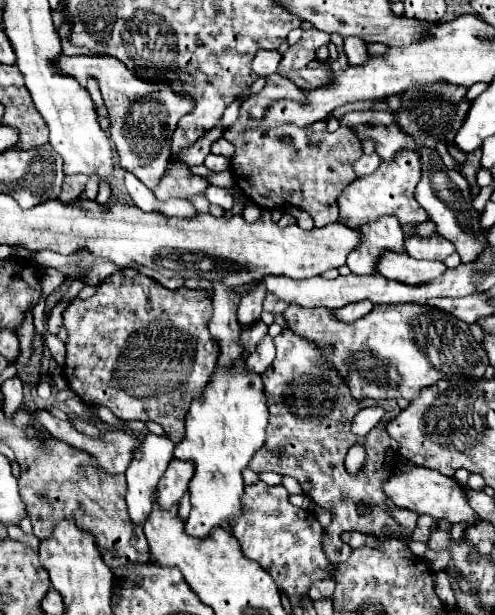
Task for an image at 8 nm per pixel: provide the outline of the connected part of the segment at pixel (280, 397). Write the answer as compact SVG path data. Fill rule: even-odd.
M283 329L283 333L275 337L275 347L277 347L277 357L269 365L269 369L261 375L263 383L265 383L265 395L267 395L267 405L269 405L271 419L269 419L269 425L267 425L265 445L255 453L249 469L253 469L255 473L273 471L273 473L289 475L289 477L297 479L299 485L303 487L305 495L309 495L319 507L331 511L331 515L333 515L333 521L329 525L331 533L333 531L335 533L345 533L345 531L367 533L367 531L373 531L375 535L379 535L383 527L389 527L395 533L413 531L415 525L417 525L417 513L411 513L407 509L401 511L397 507L387 507L385 505L387 497L381 493L383 483L387 481L391 471L395 471L395 467L399 463L397 441L391 439L389 435L355 437L351 433L351 421L357 415L357 411L361 411L363 407L369 407L369 405L379 405L389 413L389 411L393 411L395 401L393 399L383 399L383 401L363 399L363 401L357 401L357 399L349 397L347 385L343 383L339 373L325 363L321 349L311 345L307 339L295 335L291 329ZM355 443L361 443L365 447L367 463L363 465L363 469L355 477L351 477L345 469L345 455L347 455L347 449Z

